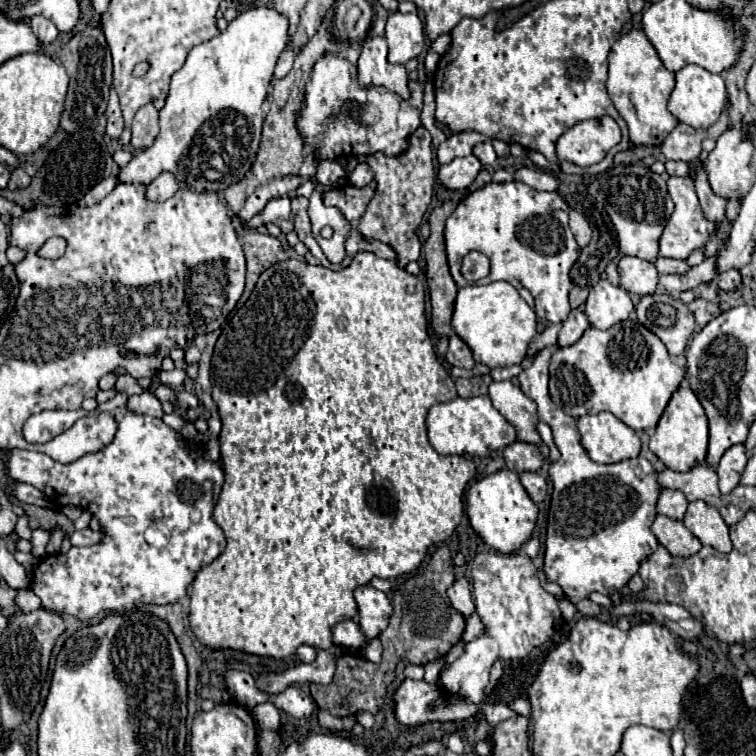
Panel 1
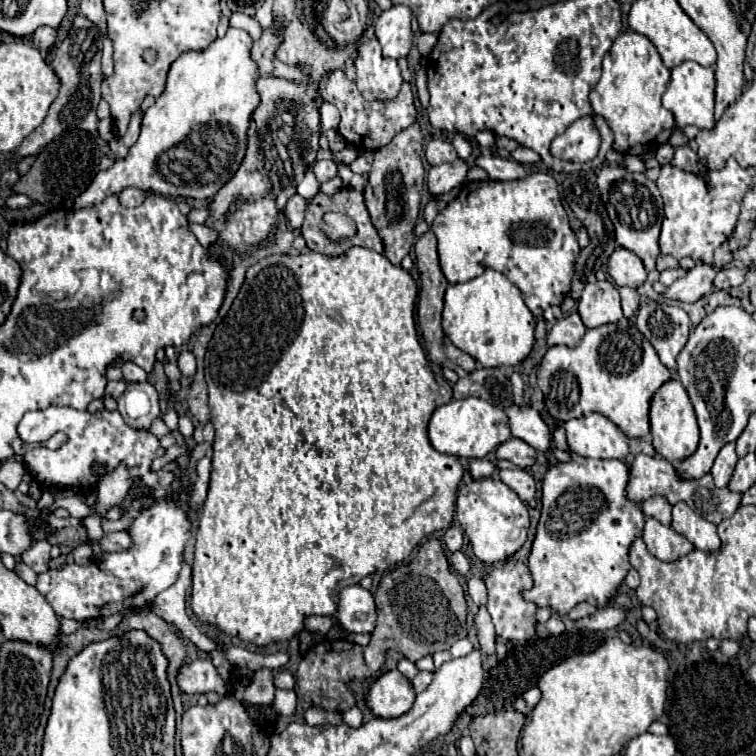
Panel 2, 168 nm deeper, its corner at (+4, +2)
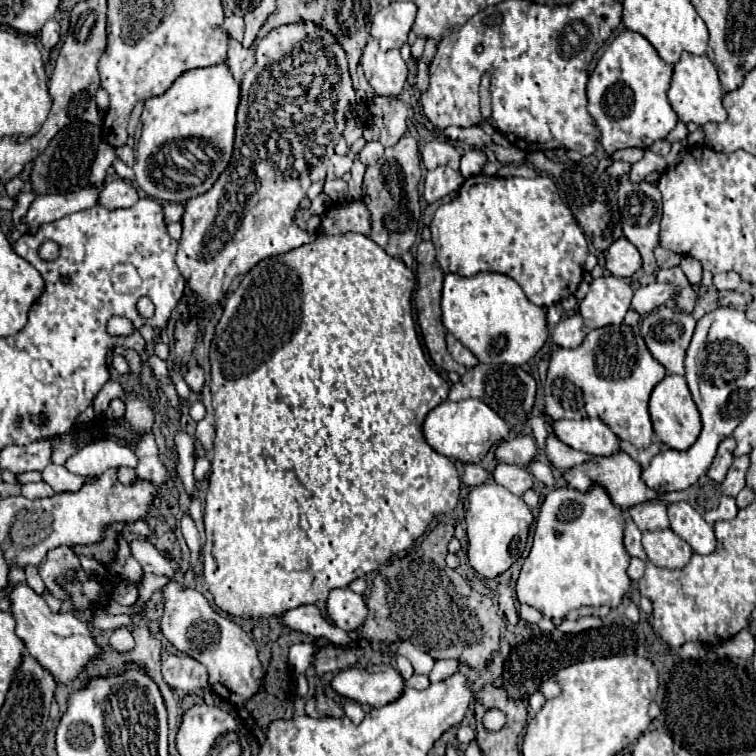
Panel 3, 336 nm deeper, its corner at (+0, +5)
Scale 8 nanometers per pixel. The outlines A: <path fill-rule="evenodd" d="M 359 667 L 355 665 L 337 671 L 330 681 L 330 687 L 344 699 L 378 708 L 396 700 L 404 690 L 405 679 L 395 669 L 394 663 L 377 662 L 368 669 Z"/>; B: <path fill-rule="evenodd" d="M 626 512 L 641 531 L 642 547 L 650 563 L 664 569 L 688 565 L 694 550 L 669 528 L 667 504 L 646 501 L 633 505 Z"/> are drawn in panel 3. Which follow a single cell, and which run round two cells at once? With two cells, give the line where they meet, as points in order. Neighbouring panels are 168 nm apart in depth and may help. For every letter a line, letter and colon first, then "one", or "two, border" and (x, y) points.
A: one
B: two, border (668, 528), (654, 530), (641, 532)

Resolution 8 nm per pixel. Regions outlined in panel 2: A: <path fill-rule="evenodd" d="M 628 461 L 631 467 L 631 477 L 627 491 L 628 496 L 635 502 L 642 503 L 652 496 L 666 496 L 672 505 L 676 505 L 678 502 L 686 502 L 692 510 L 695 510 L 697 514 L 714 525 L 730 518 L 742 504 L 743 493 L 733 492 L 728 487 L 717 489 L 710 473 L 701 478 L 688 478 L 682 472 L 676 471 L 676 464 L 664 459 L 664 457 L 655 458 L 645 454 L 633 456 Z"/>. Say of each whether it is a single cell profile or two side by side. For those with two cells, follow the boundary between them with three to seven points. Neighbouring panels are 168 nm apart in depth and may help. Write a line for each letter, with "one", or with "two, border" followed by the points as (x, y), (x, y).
A: one

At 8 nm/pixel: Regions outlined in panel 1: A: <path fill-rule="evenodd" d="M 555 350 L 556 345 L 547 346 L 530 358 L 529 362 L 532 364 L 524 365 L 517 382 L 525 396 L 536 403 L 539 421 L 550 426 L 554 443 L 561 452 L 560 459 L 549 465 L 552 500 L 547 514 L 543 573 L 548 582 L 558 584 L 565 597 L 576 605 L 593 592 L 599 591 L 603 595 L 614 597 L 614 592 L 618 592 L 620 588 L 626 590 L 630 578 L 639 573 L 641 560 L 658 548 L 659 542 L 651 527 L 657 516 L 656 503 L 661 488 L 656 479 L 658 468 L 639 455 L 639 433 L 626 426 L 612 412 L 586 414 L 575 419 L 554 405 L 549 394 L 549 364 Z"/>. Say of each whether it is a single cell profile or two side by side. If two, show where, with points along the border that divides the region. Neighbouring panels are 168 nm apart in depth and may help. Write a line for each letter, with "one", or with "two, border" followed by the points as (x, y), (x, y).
A: two, border (576, 419), (579, 442), (597, 463), (612, 463), (638, 456)

